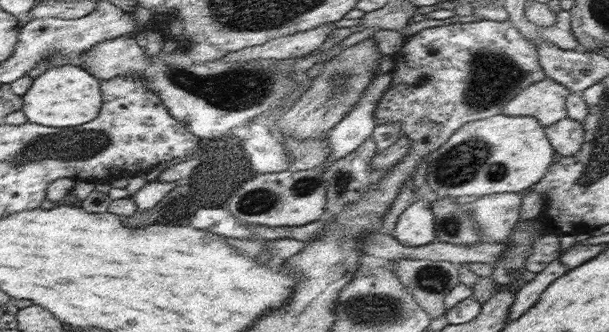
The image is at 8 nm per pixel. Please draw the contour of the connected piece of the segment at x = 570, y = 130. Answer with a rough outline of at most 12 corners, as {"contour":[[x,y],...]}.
{"contour":[[568,116],[545,133],[557,157],[575,155],[583,124]]}

